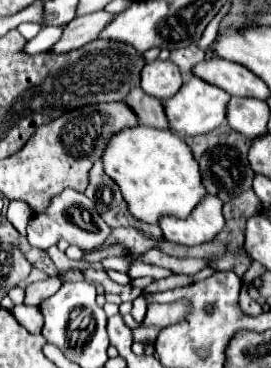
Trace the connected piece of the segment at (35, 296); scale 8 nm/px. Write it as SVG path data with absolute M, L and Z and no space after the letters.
M49 277L45 281L37 281L25 287L25 305L39 307L47 297L51 297L61 287L59 277Z

